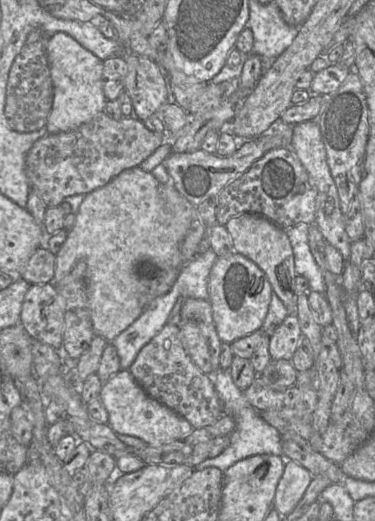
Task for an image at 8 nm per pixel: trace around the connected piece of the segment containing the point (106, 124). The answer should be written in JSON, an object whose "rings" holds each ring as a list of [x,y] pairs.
{"rings":[[[100,112],[93,119],[75,130],[57,134],[46,134],[38,139],[26,155],[25,173],[30,189],[40,196],[45,206],[47,208],[56,207],[67,196],[86,195],[105,186],[123,170],[140,166],[165,141],[165,127],[164,133],[156,133],[148,130],[143,122],[134,116],[123,116],[119,120],[114,120],[105,112]]]}

